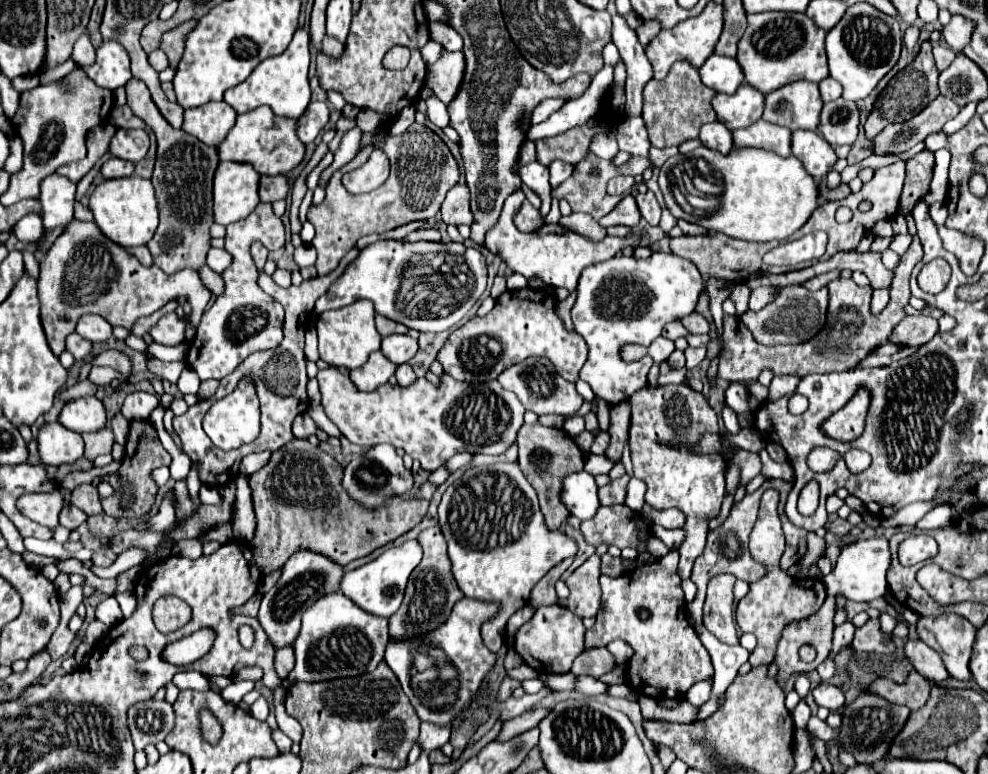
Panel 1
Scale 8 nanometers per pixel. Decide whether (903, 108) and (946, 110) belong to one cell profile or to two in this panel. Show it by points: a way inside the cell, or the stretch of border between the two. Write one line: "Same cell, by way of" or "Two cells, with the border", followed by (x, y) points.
Two cells, with the border (884, 128), (890, 124), (906, 122), (906, 120), (921, 114), (922, 110), (925, 110), (926, 106), (929, 106), (930, 102), (933, 102), (940, 95)

